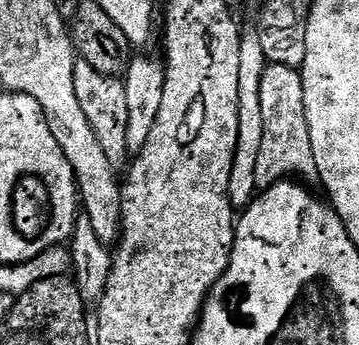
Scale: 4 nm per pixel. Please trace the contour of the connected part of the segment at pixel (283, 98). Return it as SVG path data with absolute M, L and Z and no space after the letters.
M269 62L264 71L264 76L261 81L261 105L262 115L265 117L265 137L262 139L262 147L258 154L258 165L257 165L257 181L260 185L271 185L287 180L289 177L300 177L296 175L313 175L317 174L316 161L314 159L314 145L310 139L310 125L306 121L306 101L304 100L304 89L303 81L300 76L299 70L295 67L288 67L285 63L274 63Z

